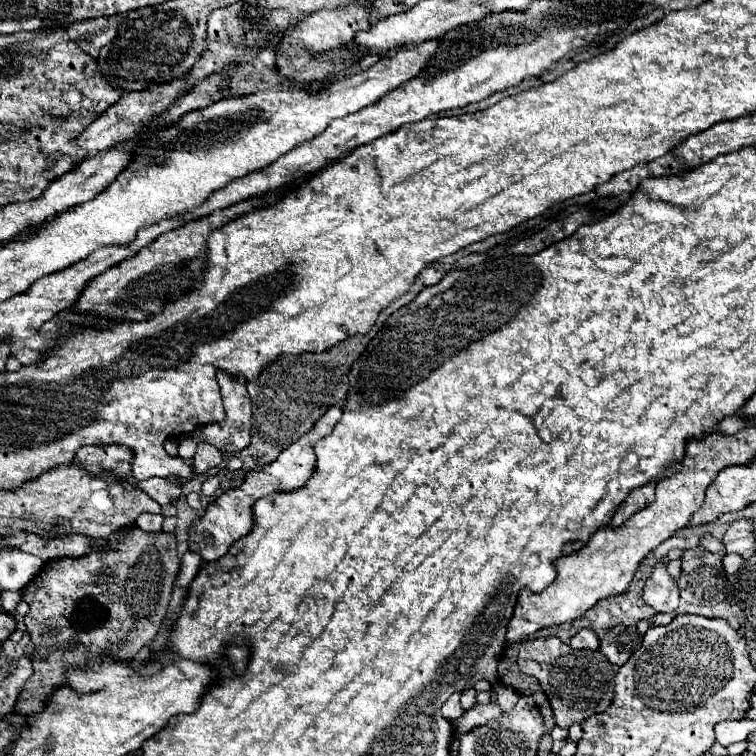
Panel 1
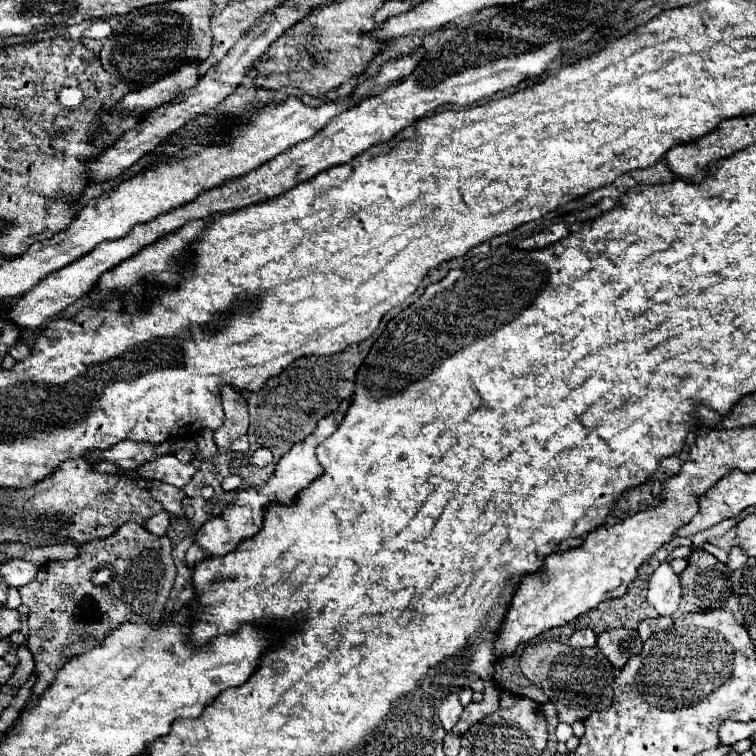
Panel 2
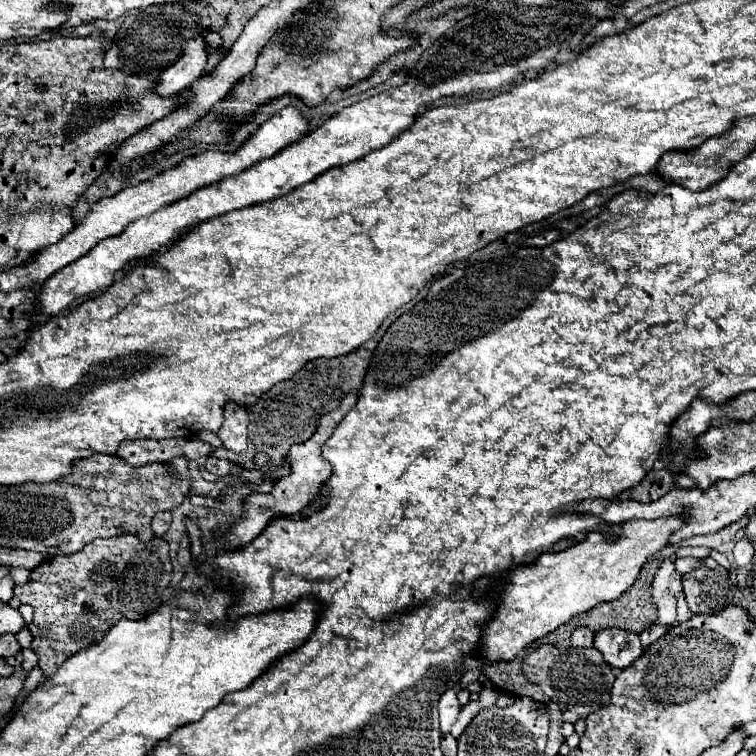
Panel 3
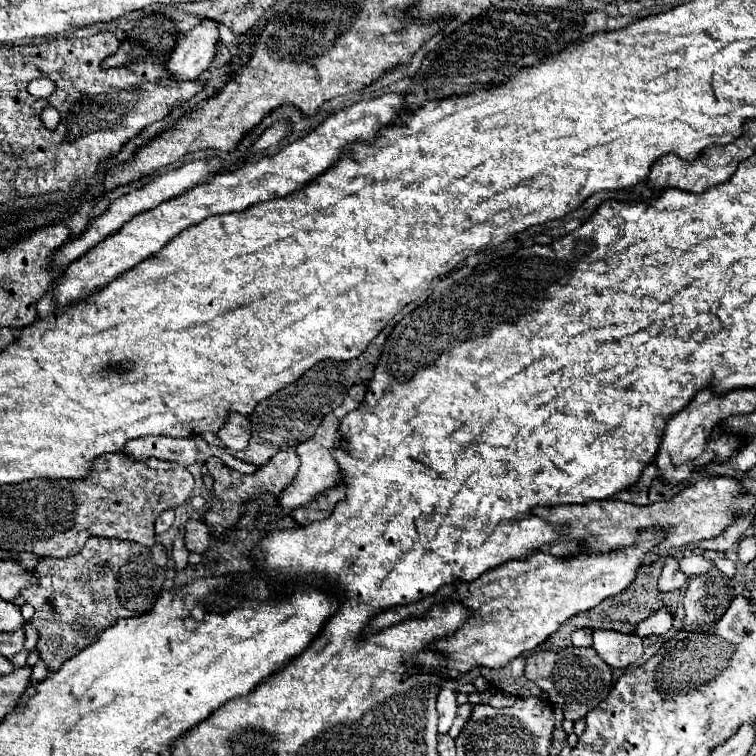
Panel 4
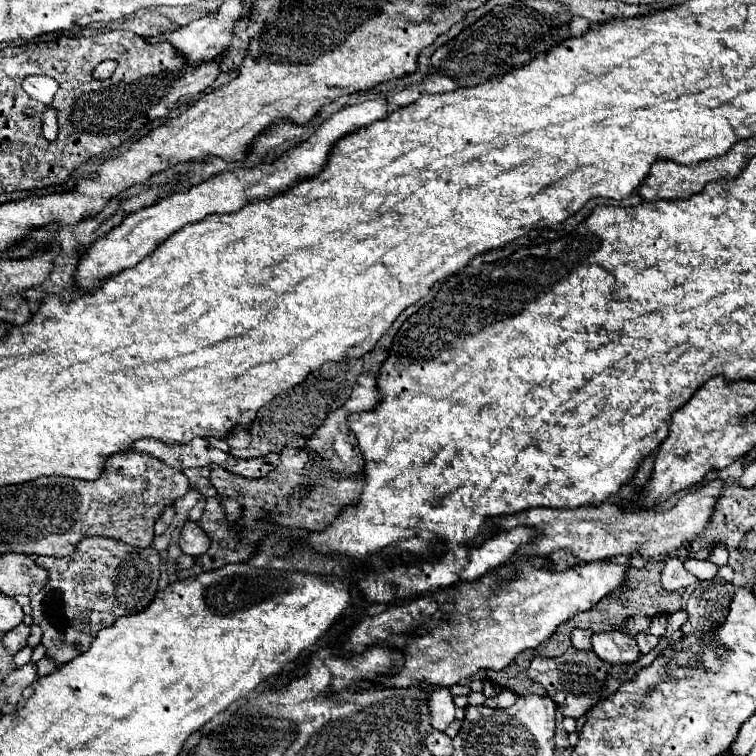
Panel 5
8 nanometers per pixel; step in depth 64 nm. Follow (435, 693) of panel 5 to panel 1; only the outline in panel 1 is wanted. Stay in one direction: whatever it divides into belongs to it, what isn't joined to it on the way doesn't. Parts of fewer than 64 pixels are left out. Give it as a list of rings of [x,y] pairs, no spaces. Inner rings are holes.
[[[456,692],[456,694],[452,694],[452,696],[444,702],[444,706],[442,706],[442,716],[452,724],[456,718],[460,718],[460,714],[464,714],[464,710],[462,710],[462,706],[460,706],[460,694]]]

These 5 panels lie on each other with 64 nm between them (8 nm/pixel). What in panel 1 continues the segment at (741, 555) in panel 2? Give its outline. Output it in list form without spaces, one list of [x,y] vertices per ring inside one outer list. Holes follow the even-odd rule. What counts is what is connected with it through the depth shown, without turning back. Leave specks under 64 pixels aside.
[[[726,554],[722,562],[724,562],[724,570],[726,570],[726,574],[736,574],[736,570],[742,566],[744,558],[738,556],[738,554]]]

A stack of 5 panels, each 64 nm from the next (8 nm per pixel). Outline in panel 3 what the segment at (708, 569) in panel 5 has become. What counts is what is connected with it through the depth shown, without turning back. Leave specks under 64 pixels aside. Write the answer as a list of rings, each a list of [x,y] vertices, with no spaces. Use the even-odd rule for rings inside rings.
[[[678,558],[674,564],[680,574],[686,574],[686,572],[692,572],[700,564],[700,560],[698,558]]]

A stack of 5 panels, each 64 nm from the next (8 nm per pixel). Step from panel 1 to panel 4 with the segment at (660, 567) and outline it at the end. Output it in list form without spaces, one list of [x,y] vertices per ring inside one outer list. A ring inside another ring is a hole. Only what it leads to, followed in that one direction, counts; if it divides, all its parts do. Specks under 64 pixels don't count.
[[[674,558],[666,560],[664,570],[660,574],[660,580],[658,580],[658,590],[662,590],[662,592],[680,590],[686,586],[686,582],[688,582],[688,576],[680,570],[678,560],[674,560]],[[660,610],[660,612],[656,612],[652,618],[640,622],[640,626],[636,628],[636,634],[638,634],[640,638],[652,636],[652,634],[662,636],[662,634],[666,634],[666,632],[672,628],[672,618],[674,618],[674,616],[672,616],[668,610]]]

